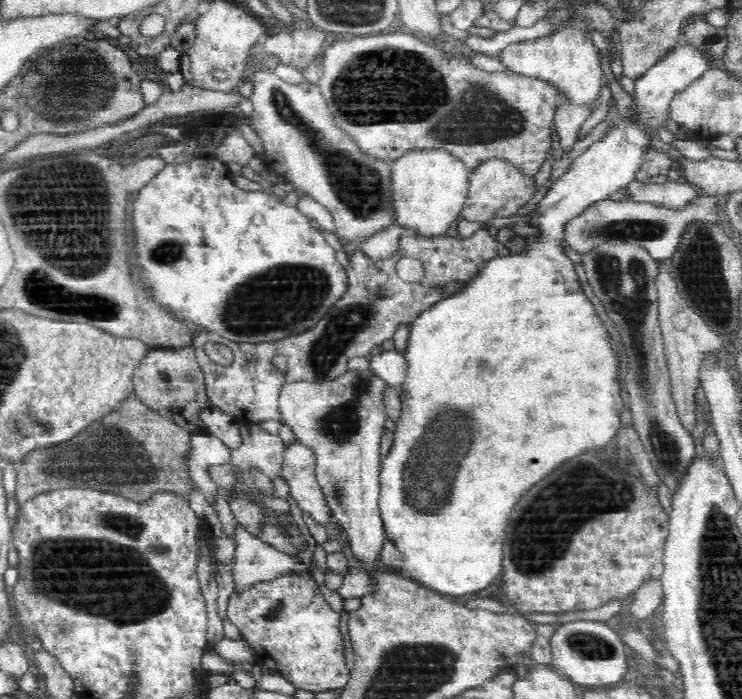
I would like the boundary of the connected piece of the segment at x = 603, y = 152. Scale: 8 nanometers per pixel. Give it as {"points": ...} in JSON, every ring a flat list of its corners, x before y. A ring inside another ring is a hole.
{"points":[[685,43,670,49,670,52,652,66,643,78,635,82,634,98,636,98,638,121,632,124,620,120,619,126,614,132,608,134,608,137,604,137,601,141,592,144,586,152,574,160,568,172,550,187,550,190,536,208,540,211,540,218,533,224,541,230,540,235,532,238,535,241,529,240,530,244,527,246,526,252,497,256,495,261,490,261,485,266,483,273,464,293,455,298,450,298,448,301,440,302,439,305,432,306,432,309,422,312,412,322,408,346,406,346,406,352,403,354,406,367,405,377,399,384,400,416,390,424,394,433,392,446,384,456,380,456,379,511,386,538,400,553,404,561,403,570,414,583,448,597,464,596,464,594,472,597,472,594,490,588,502,574,504,534,506,534,506,528,508,528,508,520,514,514,514,506,522,500,522,496,532,488,532,484,544,480,560,462,576,456,578,452,582,452,586,448,604,447,614,438,622,421,621,414,626,406,622,399,622,388,620,389,620,383,616,379,618,362,609,343,606,329,578,282,572,261,560,247,560,242,563,240,563,226,566,221,586,210,591,204,608,200,616,190,626,189,632,184,638,165,643,158,645,146,650,142,648,132,656,130,660,126,660,122,668,120,668,105,675,93,688,88,688,86,706,76,710,70,714,69,713,62,714,60,701,50]]}

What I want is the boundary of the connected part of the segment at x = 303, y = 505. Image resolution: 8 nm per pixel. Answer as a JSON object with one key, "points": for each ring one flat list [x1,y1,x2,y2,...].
{"points":[[296,442,284,445,278,476,288,485,297,506,322,526,326,526,329,514,315,477,313,454]]}

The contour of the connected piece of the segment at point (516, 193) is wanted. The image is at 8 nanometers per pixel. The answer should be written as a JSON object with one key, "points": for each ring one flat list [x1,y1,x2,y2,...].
{"points":[[490,161,470,174,469,196,464,206,462,218,470,221,487,221,490,218,506,218,516,214,534,194,534,180,522,178,509,164]]}

